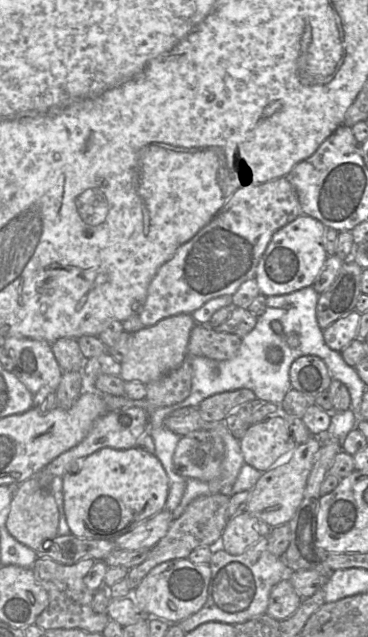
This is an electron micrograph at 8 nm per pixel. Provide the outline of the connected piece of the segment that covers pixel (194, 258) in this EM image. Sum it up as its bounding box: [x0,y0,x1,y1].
[139,177,302,327]

